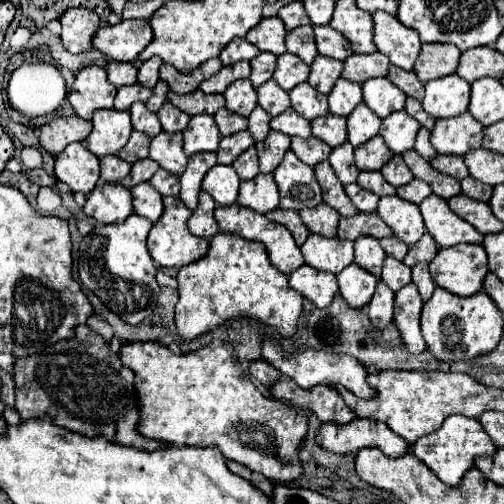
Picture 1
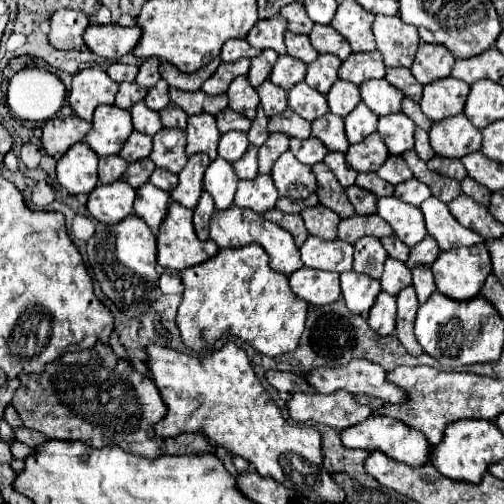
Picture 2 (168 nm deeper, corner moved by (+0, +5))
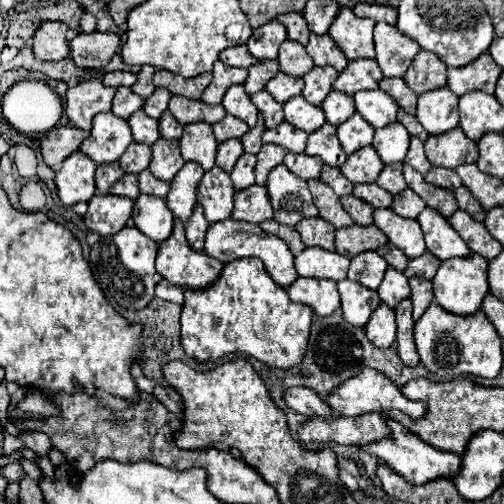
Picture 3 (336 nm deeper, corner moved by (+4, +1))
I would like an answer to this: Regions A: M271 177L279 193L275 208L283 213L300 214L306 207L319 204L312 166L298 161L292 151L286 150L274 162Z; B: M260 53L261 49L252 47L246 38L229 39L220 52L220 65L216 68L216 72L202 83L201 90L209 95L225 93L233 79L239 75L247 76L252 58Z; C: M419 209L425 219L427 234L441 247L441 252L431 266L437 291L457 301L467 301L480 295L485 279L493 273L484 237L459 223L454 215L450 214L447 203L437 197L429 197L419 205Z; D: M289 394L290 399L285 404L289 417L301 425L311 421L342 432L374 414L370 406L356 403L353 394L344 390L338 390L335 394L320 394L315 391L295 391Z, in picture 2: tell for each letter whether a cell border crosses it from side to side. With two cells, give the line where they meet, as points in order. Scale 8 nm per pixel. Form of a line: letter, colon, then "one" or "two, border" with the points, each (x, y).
A: one
B: two, border (250, 60), (247, 57), (240, 57), (232, 62), (221, 62)
C: two, border (484, 242), (462, 245), (441, 250)
D: one

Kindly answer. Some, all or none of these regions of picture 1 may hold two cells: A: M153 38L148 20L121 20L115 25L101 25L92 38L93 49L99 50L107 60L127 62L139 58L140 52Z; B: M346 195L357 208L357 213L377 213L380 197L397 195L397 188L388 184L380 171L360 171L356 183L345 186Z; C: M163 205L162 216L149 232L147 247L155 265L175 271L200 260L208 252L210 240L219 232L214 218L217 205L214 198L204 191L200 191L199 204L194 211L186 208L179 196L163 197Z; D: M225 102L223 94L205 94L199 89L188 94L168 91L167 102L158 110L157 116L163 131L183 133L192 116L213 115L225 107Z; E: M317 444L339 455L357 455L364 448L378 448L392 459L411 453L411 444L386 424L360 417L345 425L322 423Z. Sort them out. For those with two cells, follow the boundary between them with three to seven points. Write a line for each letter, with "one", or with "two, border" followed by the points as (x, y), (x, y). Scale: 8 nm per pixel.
A: one
B: two, border (356, 183), (368, 190), (379, 197)
C: two, border (192, 211), (186, 222), (187, 227), (196, 236), (209, 240)
D: two, border (167, 101), (170, 101), (191, 116)
E: one

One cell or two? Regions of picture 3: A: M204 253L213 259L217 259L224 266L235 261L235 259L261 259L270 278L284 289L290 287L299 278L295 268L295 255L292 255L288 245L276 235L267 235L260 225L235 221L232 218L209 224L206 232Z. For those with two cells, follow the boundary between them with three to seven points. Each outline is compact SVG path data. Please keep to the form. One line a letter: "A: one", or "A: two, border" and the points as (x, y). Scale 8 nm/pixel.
A: one

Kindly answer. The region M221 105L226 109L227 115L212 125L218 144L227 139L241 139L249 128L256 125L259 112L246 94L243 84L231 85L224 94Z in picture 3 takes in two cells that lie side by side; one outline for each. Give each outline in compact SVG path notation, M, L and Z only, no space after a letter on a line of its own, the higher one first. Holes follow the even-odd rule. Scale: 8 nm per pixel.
M243 84L231 85L224 94L221 105L226 109L227 114L241 119L248 128L256 125L259 112L250 100L250 96L246 94Z
M232 114L225 115L224 119L212 125L212 127L218 144L227 141L227 139L241 139L249 131L248 126Z

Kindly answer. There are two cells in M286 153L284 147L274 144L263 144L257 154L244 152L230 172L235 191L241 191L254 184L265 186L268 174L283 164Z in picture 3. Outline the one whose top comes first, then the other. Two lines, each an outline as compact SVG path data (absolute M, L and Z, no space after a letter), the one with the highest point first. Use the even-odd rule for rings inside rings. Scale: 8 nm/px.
M263 144L260 151L256 154L255 184L265 186L268 174L272 169L283 164L286 153L287 151L284 150L284 147L274 144Z
M245 153L240 156L230 178L235 191L241 191L255 184L255 166L257 163L256 154Z

